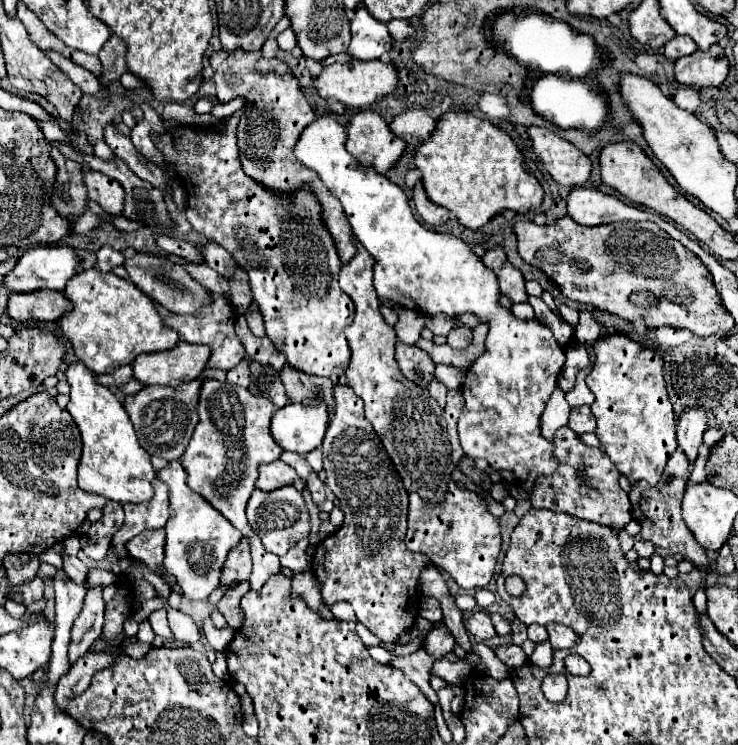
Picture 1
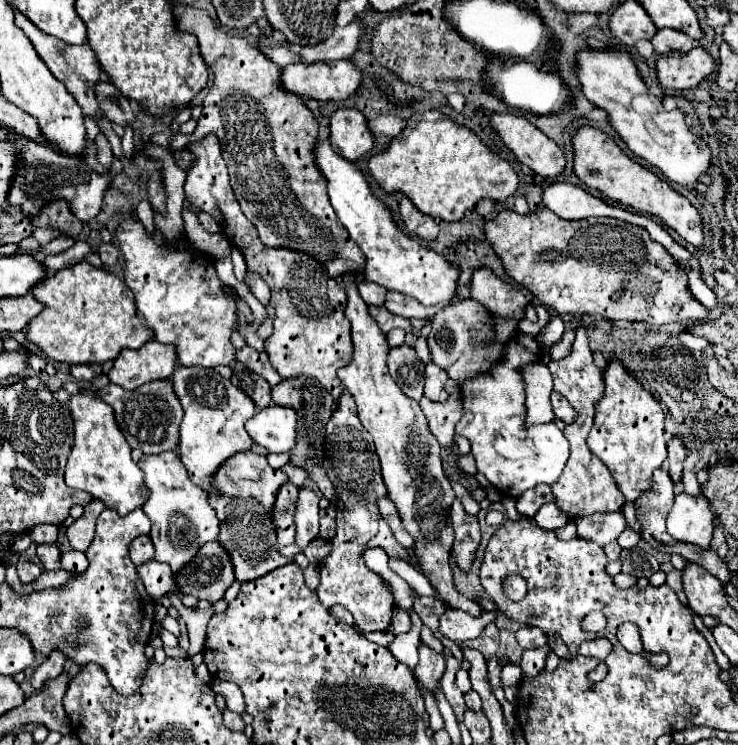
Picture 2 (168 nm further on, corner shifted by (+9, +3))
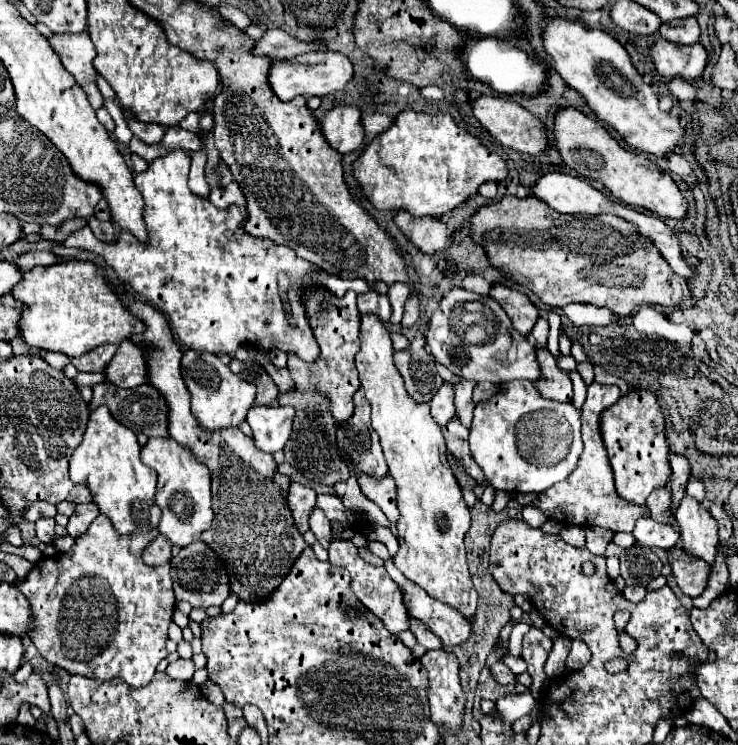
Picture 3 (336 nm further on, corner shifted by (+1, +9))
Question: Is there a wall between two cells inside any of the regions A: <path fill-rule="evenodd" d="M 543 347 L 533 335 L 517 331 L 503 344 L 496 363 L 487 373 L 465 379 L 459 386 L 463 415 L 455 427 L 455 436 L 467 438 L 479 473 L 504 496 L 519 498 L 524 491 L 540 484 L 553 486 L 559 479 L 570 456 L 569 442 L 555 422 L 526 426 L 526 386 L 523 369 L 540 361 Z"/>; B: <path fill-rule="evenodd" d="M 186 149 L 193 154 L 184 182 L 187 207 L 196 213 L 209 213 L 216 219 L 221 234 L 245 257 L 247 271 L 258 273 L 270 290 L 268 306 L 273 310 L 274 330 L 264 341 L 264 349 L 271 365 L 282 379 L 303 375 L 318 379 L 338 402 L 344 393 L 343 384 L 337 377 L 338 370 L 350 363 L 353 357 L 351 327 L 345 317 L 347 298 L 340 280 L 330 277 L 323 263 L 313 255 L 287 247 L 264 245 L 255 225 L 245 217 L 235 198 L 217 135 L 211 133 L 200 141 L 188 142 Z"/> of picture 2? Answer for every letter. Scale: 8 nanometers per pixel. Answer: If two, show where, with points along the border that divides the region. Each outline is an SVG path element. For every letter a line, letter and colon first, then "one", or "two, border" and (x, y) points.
A: one
B: one

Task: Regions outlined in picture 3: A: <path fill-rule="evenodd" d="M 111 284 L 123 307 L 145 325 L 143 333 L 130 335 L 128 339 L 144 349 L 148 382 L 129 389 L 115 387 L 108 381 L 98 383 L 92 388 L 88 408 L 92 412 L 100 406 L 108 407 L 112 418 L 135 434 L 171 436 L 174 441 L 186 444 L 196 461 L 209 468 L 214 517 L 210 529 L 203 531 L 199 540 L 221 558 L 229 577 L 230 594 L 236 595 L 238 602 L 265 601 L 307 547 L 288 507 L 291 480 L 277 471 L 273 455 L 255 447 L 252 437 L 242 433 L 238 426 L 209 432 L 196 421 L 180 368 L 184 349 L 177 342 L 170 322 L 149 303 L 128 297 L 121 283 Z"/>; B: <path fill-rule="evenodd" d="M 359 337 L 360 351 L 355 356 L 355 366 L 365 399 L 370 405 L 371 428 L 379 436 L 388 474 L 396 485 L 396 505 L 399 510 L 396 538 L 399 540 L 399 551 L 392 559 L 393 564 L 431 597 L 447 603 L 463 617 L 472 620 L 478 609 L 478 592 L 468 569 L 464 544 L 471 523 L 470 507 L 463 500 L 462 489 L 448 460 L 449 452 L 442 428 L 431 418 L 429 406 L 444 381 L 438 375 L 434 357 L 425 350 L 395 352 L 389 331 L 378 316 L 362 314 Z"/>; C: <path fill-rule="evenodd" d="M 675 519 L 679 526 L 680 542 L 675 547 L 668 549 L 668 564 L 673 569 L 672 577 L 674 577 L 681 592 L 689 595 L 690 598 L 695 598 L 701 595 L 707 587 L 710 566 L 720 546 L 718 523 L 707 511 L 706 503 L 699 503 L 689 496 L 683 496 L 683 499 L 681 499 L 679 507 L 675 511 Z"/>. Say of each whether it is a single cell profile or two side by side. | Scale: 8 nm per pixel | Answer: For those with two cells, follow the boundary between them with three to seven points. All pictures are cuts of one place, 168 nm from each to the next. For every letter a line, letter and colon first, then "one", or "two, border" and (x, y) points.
A: two, border (147, 382), (150, 382), (158, 390), (166, 402), (166, 429), (170, 435)
B: two, border (396, 352), (393, 355), (393, 363), (406, 392), (417, 402), (428, 403)
C: two, border (679, 543), (689, 556), (704, 560), (709, 566)

